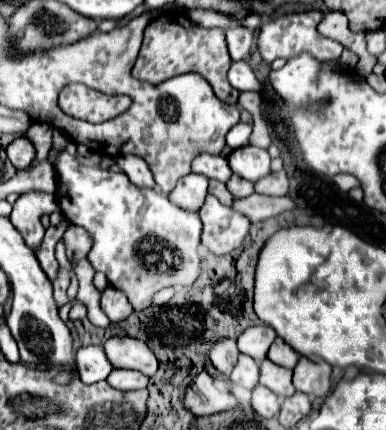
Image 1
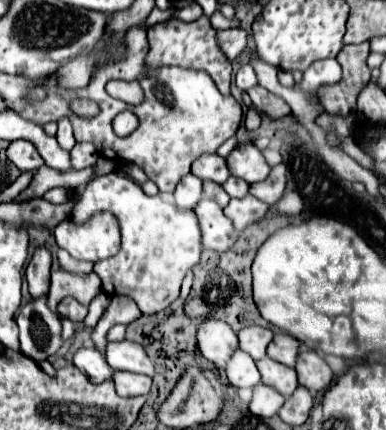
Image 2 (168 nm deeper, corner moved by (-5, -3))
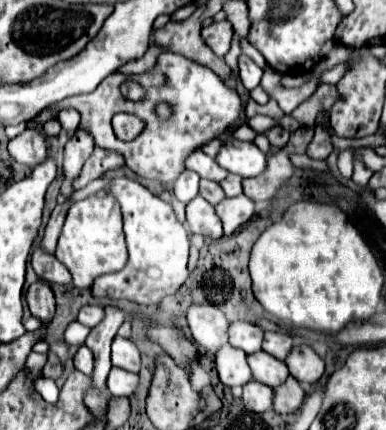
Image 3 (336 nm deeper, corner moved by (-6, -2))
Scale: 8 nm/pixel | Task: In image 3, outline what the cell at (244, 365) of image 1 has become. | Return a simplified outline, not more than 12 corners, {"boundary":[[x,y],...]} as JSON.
{"boundary":[[225,344],[217,352],[217,372],[225,386],[251,380],[247,354]]}

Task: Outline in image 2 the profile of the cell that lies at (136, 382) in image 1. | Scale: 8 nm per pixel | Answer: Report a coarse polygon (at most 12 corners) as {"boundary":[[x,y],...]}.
{"boundary":[[116,371],[112,379],[120,397],[146,395],[148,375]]}

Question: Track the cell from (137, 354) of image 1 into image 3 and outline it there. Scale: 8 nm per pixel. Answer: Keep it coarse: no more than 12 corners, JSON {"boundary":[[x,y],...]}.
{"boundary":[[115,336],[113,366],[139,372],[141,356],[131,340]]}

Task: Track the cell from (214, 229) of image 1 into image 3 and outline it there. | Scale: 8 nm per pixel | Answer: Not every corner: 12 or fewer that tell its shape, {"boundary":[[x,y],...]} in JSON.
{"boundary":[[201,196],[187,204],[187,226],[213,240],[223,236],[215,208]]}

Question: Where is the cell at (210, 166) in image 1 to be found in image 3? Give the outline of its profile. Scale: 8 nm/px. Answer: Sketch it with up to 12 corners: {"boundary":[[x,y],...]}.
{"boundary":[[197,150],[185,166],[201,178],[221,182],[229,172]]}

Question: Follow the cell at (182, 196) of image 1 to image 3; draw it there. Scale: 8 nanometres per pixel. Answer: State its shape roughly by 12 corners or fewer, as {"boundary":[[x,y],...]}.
{"boundary":[[185,172],[173,192],[183,204],[199,196],[199,174]]}

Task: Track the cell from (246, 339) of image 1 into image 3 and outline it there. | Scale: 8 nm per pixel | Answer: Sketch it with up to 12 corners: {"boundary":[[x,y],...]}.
{"boundary":[[233,322],[229,344],[247,354],[261,350],[263,330],[257,324]]}

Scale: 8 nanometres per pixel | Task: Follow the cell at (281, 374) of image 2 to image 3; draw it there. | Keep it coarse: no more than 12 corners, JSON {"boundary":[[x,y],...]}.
{"boundary":[[267,352],[247,358],[253,378],[271,388],[289,378],[285,362]]}

